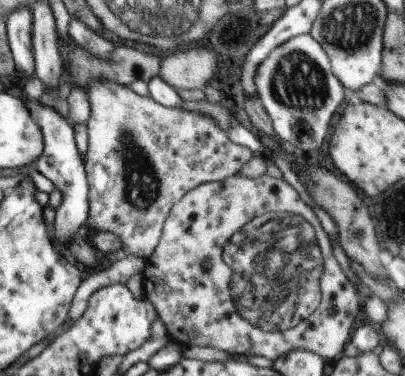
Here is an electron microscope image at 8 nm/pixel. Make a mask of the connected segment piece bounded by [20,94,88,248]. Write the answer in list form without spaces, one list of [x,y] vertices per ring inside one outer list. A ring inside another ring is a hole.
[[[23,94],[20,99],[29,108],[29,112],[31,112],[36,123],[40,125],[41,132],[45,134],[45,156],[41,156],[41,160],[37,159],[34,170],[48,178],[63,196],[61,206],[55,210],[53,228],[55,239],[65,248],[68,248],[68,242],[72,239],[72,234],[84,232],[83,225],[88,215],[86,174],[83,172],[81,158],[77,154],[77,150],[75,150],[73,130],[65,122],[65,118],[53,110],[53,107],[43,106],[37,99],[23,100]]]

